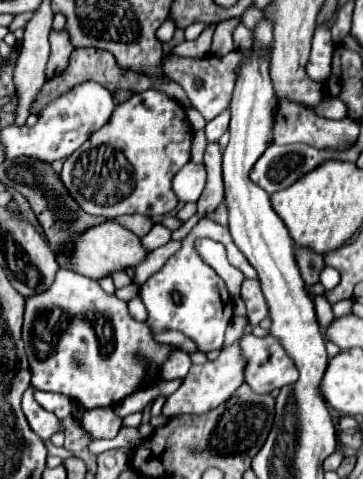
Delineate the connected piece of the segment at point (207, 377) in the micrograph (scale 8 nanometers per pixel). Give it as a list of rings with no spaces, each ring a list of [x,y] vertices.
[[[234,342],[232,346],[224,348],[220,352],[220,356],[214,362],[208,362],[204,366],[192,366],[188,376],[184,378],[182,386],[168,396],[162,414],[164,416],[172,416],[172,414],[206,414],[210,410],[214,410],[216,406],[220,406],[222,402],[226,402],[232,392],[244,382],[244,362],[240,358],[240,346],[238,342]]]

